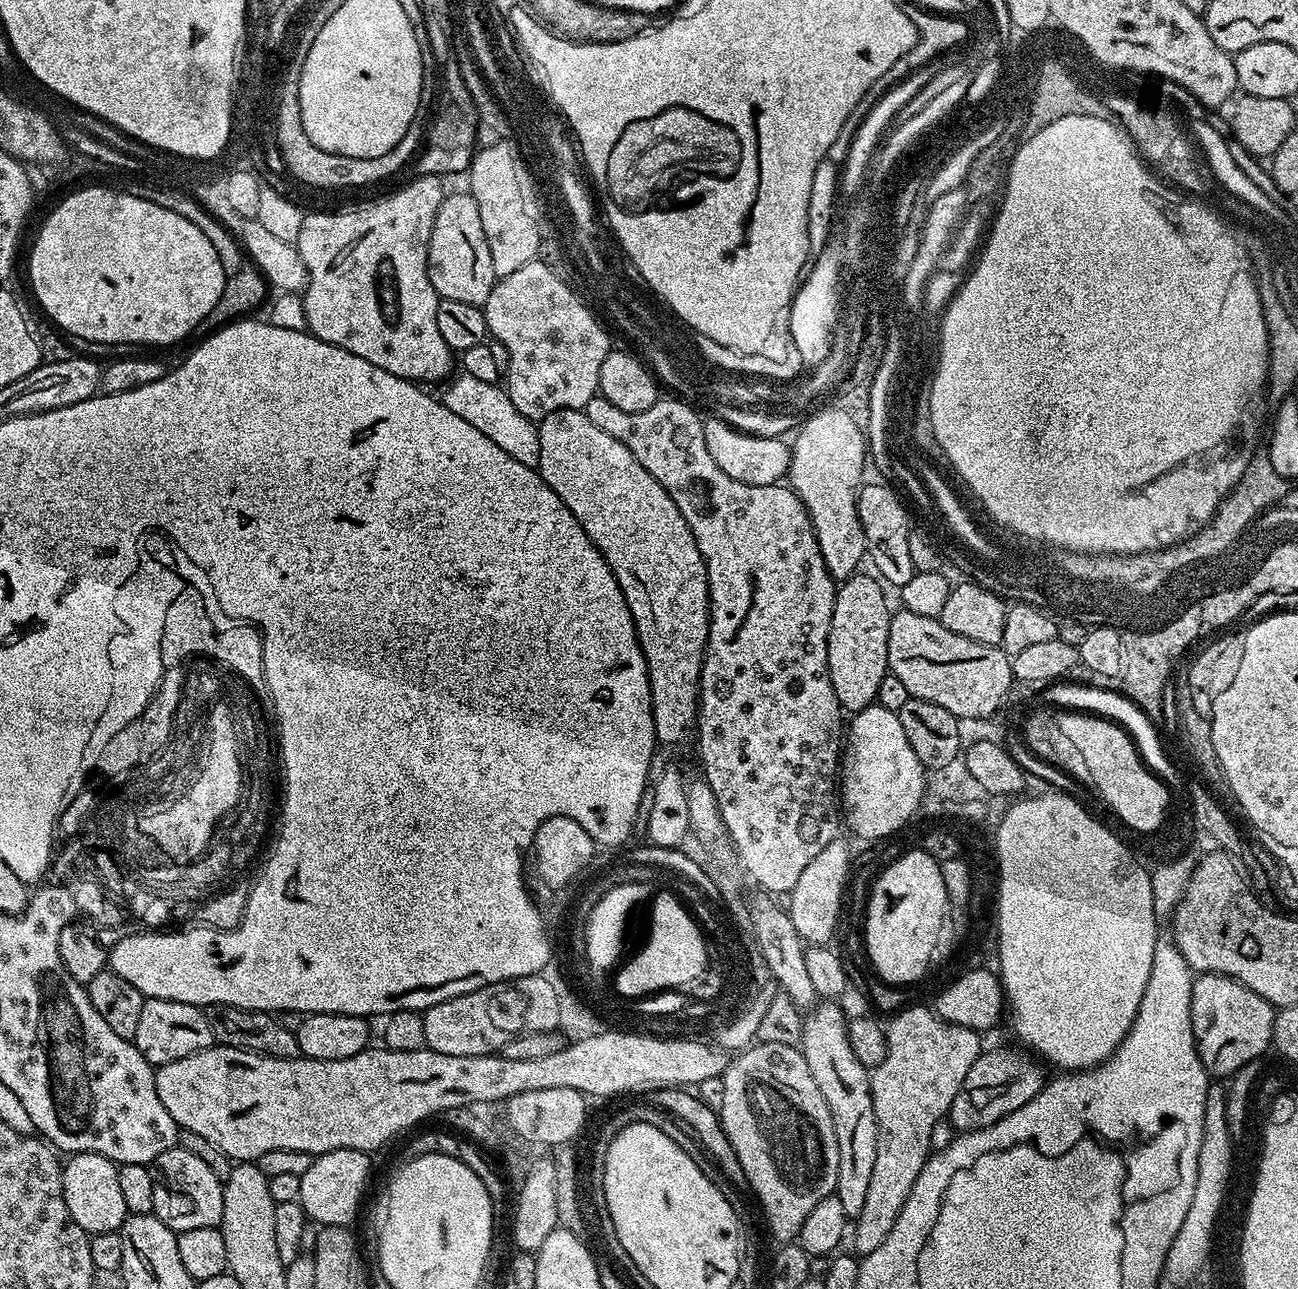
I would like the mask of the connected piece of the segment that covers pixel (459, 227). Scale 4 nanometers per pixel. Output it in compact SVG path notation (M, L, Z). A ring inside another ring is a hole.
M467 191L445 195L442 206L438 206L438 218L434 218L428 247L428 277L441 300L482 306L486 298L490 298L490 290L498 279L494 258L490 256L486 230L482 228L478 202Z

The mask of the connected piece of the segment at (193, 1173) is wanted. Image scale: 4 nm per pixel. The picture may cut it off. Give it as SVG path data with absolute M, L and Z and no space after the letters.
M179 1146L166 1150L166 1154L158 1154L151 1162L154 1178L154 1210L156 1216L170 1230L177 1234L186 1230L202 1230L214 1228L223 1218L223 1190L221 1177L214 1174L198 1154L190 1154L190 1150Z

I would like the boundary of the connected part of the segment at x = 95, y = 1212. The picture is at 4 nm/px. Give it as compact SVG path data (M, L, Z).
M78 1152L67 1157L63 1170L62 1194L66 1198L66 1210L70 1210L70 1218L74 1218L84 1232L114 1232L124 1227L130 1213L122 1198L116 1163L97 1152Z

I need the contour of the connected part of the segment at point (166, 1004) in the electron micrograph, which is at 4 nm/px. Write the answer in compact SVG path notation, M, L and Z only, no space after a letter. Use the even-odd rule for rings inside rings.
M148 998L142 1006L138 1034L134 1043L136 1049L146 1058L146 1062L153 1066L178 1062L178 1058L186 1058L198 1050L212 1047L214 1043L212 1022L209 1013L199 1004Z

